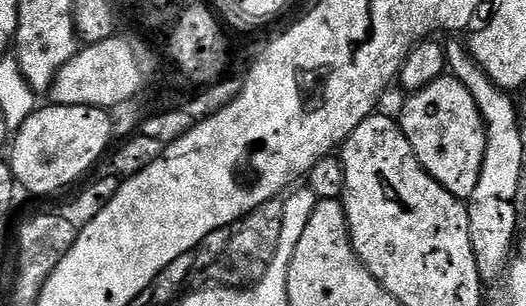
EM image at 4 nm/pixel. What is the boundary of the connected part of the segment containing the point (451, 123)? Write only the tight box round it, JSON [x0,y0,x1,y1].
[399,76,487,199]

